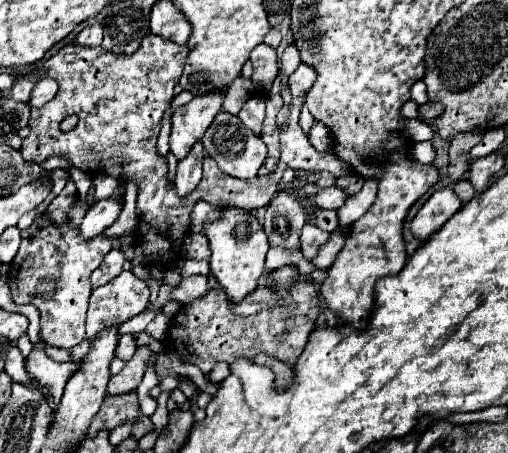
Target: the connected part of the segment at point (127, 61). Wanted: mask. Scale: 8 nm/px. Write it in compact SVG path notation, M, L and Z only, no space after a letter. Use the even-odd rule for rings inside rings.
M147 34L145 40L141 42L139 50L131 56L121 56L121 54L111 54L103 48L81 48L79 44L67 44L65 48L59 50L59 56L51 58L45 62L45 72L41 78L49 76L55 78L59 82L59 92L57 96L47 102L41 108L31 108L31 118L29 118L29 136L23 140L21 146L21 154L27 162L37 162L41 164L43 160L51 158L51 156L65 156L69 162L73 162L73 166L77 166L79 170L87 172L87 174L107 174L113 176L121 182L127 180L137 180L139 184L139 194L137 194L137 212L139 212L139 226L137 226L137 246L135 246L135 262L139 264L161 264L161 266L171 266L177 256L181 254L181 244L183 238L189 232L189 214L193 204L197 204L199 200L205 200L213 206L223 206L223 204L231 204L243 210L253 210L253 208L261 208L265 204L269 204L269 200L275 196L277 192L277 184L283 178L285 168L293 168L293 170L303 170L303 172L331 172L335 176L347 176L351 172L351 168L341 162L339 158L335 158L333 152L325 152L319 154L311 144L309 138L303 134L301 126L299 126L299 114L305 102L305 96L309 92L309 88L315 82L315 70L299 64L299 68L295 70L295 74L289 78L289 88L293 94L293 100L289 104L289 116L285 120L285 124L279 128L279 138L281 138L281 160L275 172L271 172L269 176L257 176L253 180L237 180L231 176L225 176L219 172L217 164L213 158L205 158L203 160L203 180L201 184L195 188L193 194L189 194L187 198L179 198L175 186L169 184L167 180L167 162L165 158L161 158L157 154L157 136L161 130L161 120L163 114L167 110L167 106L173 100L173 88L179 82L179 76L183 72L183 60L187 58L187 46L179 46L173 40L165 40L161 36L155 34ZM77 114L79 116L79 124L77 128L73 128L71 132L61 132L59 124L63 118Z

